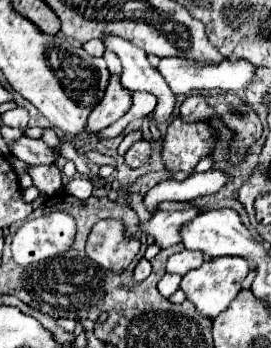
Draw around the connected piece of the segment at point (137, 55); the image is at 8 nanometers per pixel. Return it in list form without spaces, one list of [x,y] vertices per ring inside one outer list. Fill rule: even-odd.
[[[106,34],[102,42],[122,62],[122,68],[124,68],[124,72],[120,76],[122,84],[130,90],[152,92],[158,98],[158,104],[154,108],[154,118],[158,122],[168,122],[170,116],[172,116],[176,96],[172,94],[172,90],[168,88],[164,78],[158,74],[158,70],[150,66],[144,50],[132,46],[128,40],[124,40],[120,36],[114,36],[114,34]]]

